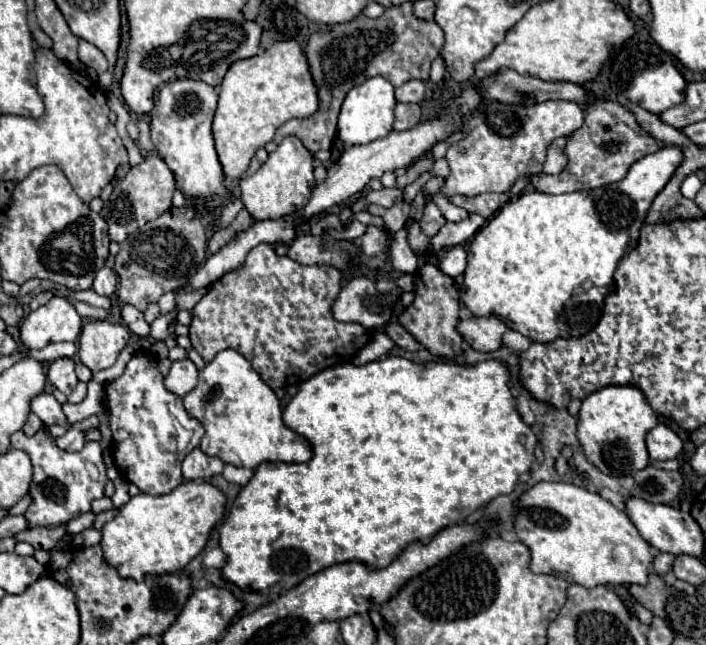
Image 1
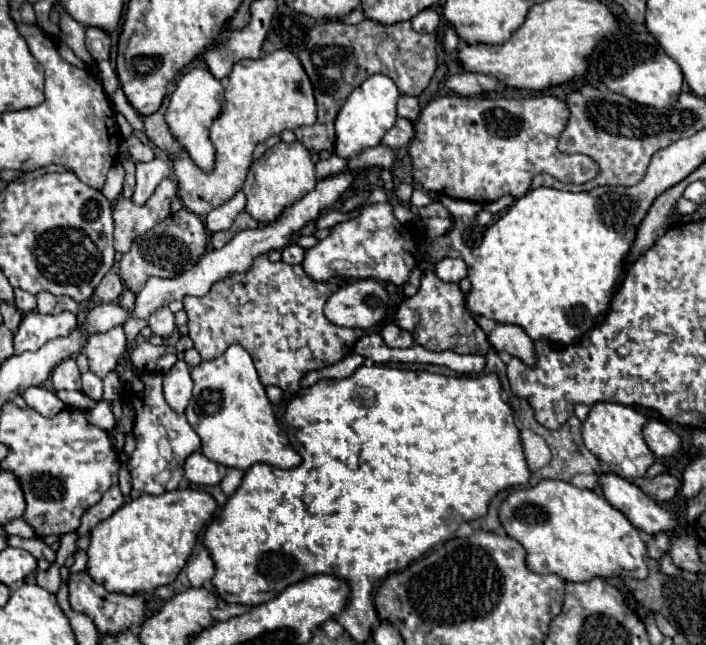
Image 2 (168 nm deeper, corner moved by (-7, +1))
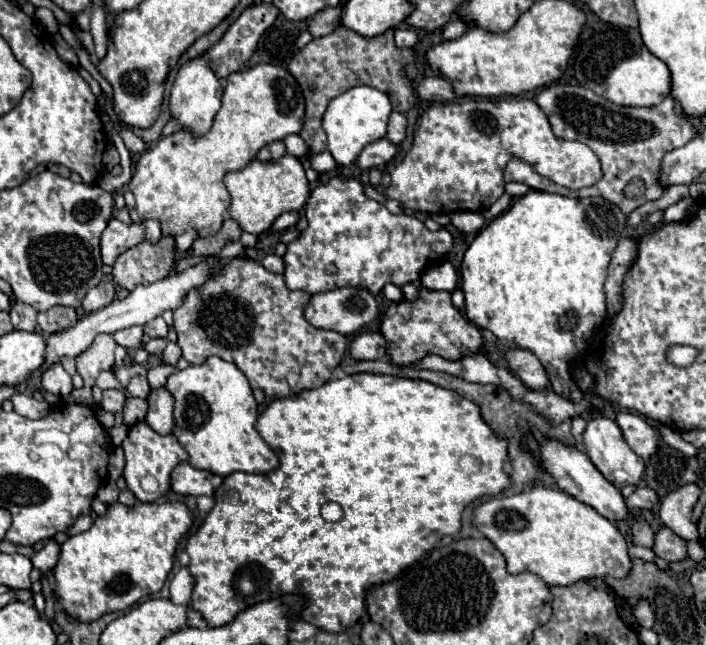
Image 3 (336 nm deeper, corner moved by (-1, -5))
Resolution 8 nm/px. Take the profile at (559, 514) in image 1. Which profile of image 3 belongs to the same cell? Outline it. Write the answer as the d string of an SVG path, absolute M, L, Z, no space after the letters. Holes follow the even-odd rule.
M534 486L514 496L498 496L474 510L474 526L504 554L510 574L532 572L540 576L548 586L570 586L588 578L626 578L632 570L628 556L628 542L620 530L598 514L592 506L576 500L574 496L546 486Z

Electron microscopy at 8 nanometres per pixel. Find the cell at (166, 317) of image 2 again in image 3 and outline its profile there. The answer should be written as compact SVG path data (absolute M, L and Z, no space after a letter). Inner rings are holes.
M130 326L130 328L118 330L118 332L114 334L114 340L116 340L120 346L128 348L128 350L136 350L136 348L140 348L142 342L144 342L144 330L142 330L140 326Z

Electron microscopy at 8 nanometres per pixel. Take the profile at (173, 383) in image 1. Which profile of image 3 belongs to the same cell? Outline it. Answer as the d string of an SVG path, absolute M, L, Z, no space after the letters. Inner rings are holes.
M156 388L148 396L148 414L146 422L150 428L154 428L158 434L170 434L174 426L174 396L166 388Z

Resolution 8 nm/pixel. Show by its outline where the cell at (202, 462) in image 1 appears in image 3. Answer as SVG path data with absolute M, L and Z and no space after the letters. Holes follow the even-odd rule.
M180 462L174 470L172 470L172 490L178 494L192 494L192 496L212 496L214 488L210 484L210 472L206 470L198 470L194 466L190 466L188 462Z

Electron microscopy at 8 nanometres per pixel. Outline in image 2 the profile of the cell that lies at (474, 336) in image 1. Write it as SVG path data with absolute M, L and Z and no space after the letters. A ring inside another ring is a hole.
M498 324L490 336L490 344L498 352L506 352L510 356L520 358L526 366L536 366L536 352L534 352L534 342L528 338L528 334L520 326L512 324Z

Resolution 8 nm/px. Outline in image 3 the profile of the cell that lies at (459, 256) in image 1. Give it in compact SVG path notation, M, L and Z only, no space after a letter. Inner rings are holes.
M446 260L438 266L432 266L428 268L424 274L422 274L422 286L424 288L434 288L434 290L446 290L446 292L452 292L456 290L458 286L458 274L456 274L456 268Z

